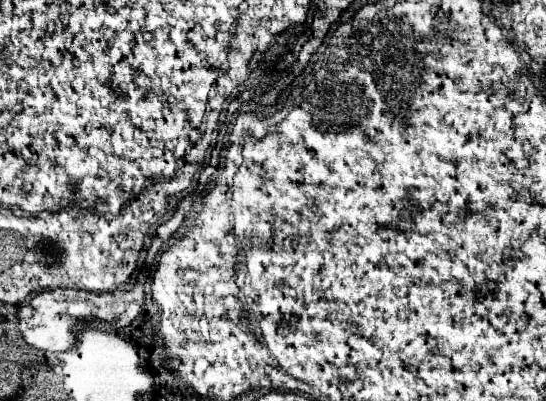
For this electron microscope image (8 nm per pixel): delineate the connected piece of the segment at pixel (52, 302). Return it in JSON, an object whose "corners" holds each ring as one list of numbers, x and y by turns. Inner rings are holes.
{"corners":[[62,289,44,291,36,295,28,305,20,307,16,313,16,329,20,339,28,343,32,349,40,351,54,351,64,353,70,349,70,315,68,315,68,301,62,299]]}

